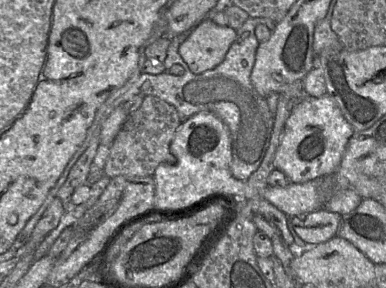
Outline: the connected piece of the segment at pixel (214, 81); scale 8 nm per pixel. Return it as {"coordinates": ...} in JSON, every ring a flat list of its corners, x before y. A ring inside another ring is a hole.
{"coordinates":[[249,17,236,30,236,39,229,48,224,60,215,68,198,75,189,70,178,52,179,46,186,39,187,34,172,36,167,56,163,62,166,71,158,75,141,73,136,82,121,95,121,103,129,101,137,95,153,95,174,106,181,123,201,111,214,113,227,126,230,133,232,149,231,174,234,178,246,182,264,158,274,125,274,115,269,109,267,100,254,89,250,77,256,51,260,44,255,36,255,28,260,24,265,24,273,31,276,23,268,19],[174,64,183,67,183,75,174,76,168,73,168,70]]}

